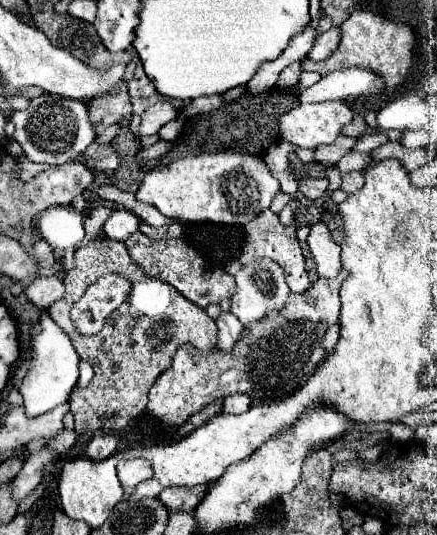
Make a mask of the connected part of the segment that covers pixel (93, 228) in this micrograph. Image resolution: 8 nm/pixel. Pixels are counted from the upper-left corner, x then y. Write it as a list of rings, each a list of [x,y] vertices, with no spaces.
[[[99,205],[91,211],[89,216],[84,221],[85,237],[77,247],[85,246],[89,241],[95,239],[98,236],[103,224],[112,211],[112,208],[110,209],[102,205]]]

